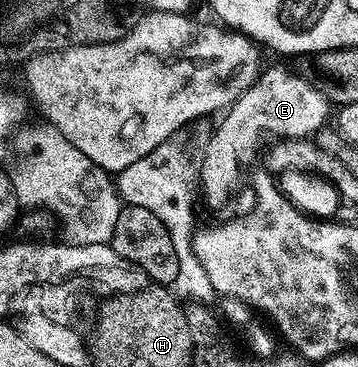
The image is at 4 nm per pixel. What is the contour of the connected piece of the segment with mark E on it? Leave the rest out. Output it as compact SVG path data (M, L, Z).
M264 66L255 84L237 102L226 108L223 120L214 124L208 141L202 147L199 185L202 202L223 207L243 179L243 166L255 159L267 135L280 135L283 141L306 139L323 127L332 104L318 86L287 67Z

